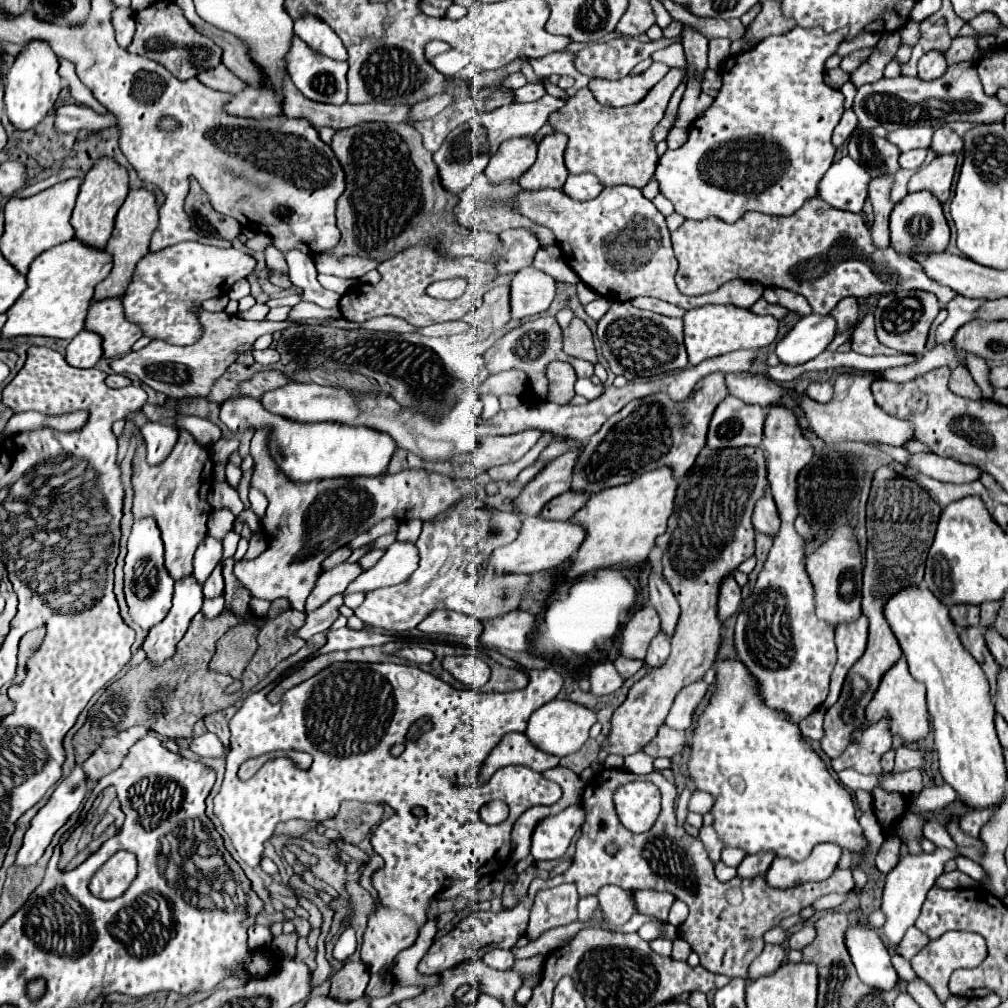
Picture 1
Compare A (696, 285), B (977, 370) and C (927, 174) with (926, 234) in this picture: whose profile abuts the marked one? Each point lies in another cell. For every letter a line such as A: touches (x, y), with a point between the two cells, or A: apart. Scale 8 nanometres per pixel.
A: touches (899, 251)
B: apart
C: touches (928, 191)

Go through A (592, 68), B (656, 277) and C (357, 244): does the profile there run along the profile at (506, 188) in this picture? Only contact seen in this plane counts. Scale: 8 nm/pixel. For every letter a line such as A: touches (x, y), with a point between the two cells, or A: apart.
A: apart
B: touches (531, 220)
C: touches (465, 227)

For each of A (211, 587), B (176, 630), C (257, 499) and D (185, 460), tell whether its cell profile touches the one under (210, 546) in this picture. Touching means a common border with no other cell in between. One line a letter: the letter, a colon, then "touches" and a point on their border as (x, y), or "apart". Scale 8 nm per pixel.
A: touches (209, 573)
B: touches (197, 579)
C: apart
D: touches (194, 553)

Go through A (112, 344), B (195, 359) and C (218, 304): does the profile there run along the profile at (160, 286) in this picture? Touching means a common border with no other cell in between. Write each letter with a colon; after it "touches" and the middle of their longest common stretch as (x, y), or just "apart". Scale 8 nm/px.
A: touches (128, 318)
B: touches (193, 341)
C: touches (213, 297)

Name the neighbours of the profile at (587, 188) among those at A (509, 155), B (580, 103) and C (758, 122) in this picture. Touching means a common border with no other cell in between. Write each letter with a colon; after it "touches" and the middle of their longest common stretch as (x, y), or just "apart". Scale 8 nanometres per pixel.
A: apart
B: touches (592, 173)
C: apart

